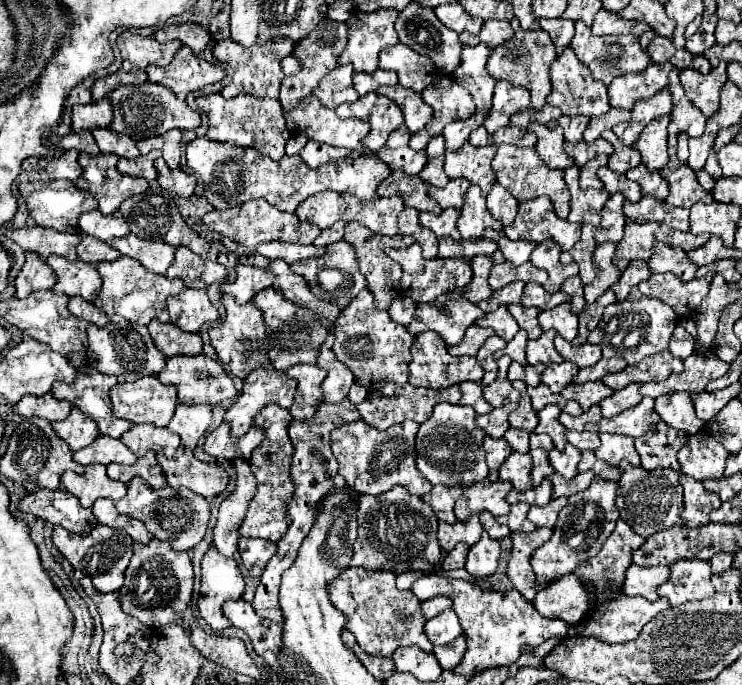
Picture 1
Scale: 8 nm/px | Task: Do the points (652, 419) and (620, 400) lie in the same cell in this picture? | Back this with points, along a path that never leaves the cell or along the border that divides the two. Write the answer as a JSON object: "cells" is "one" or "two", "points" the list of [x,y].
{"cells":"two","points":[[602,418],[616,417],[619,413],[622,413],[623,411],[626,411],[627,409],[630,409],[631,407],[638,405],[642,401],[642,397]]}

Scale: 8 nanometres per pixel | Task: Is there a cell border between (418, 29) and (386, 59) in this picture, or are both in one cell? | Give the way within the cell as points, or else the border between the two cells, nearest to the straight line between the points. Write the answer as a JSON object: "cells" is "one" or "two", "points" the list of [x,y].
{"cells":"two","points":[[399,42],[407,45],[407,47],[419,53],[419,55],[430,57],[430,60],[438,67],[440,74]]}

